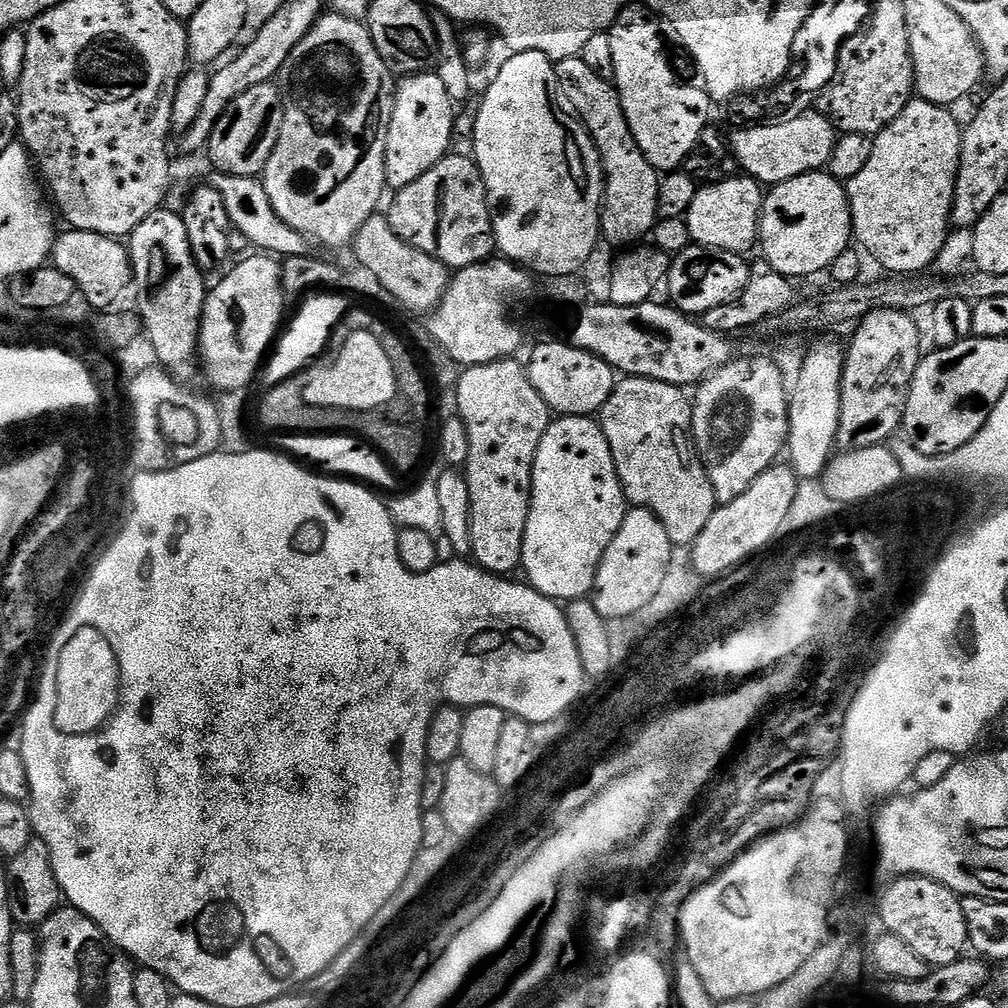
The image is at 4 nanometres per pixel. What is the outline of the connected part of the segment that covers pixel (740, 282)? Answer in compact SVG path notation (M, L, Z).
M695 246L675 253L671 257L666 277L667 299L671 307L686 316L700 318L705 312L714 310L714 306L726 306L734 302L734 298L746 290L750 264L744 260L747 259L739 252L715 252Z

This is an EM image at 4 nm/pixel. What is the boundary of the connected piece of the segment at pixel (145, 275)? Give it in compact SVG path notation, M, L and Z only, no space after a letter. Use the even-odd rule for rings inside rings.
M160 209L142 222L128 237L129 256L132 262L133 283L138 290L138 310L141 327L148 334L156 349L158 364L165 368L173 379L181 383L189 383L196 372L198 374L198 347L200 336L200 318L204 312L205 298L208 293L205 275L193 256L193 250L188 240L188 232L181 218L176 212Z

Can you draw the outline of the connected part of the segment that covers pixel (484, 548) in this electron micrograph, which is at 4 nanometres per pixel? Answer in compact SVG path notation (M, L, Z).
M519 359L495 360L461 371L460 381L454 384L459 419L464 421L470 442L470 454L466 465L466 479L470 486L470 538L471 559L485 572L507 577L521 567L522 538L526 530L526 518L532 501L532 471L542 434L554 416L548 403L534 390L528 373Z

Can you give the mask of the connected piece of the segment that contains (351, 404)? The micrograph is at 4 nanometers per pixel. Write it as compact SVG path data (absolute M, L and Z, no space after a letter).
M349 331L336 361L321 376L304 384L304 401L310 406L319 408L335 408L337 412L359 412L372 414L384 410L397 399L394 366L390 366L390 358L386 358L386 350L369 332Z

